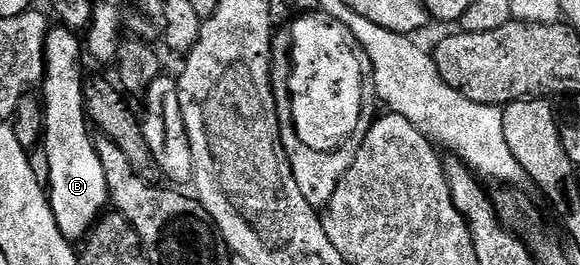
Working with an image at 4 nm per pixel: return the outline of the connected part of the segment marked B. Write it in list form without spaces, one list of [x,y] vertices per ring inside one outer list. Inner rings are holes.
[[[64,27],[50,28],[45,37],[45,79],[43,104],[45,106],[45,136],[43,150],[49,164],[47,192],[55,211],[55,223],[68,241],[77,243],[88,238],[92,228],[110,204],[103,163],[99,163],[94,138],[89,138],[91,125],[85,111],[86,73],[81,66],[83,41],[76,32]]]

